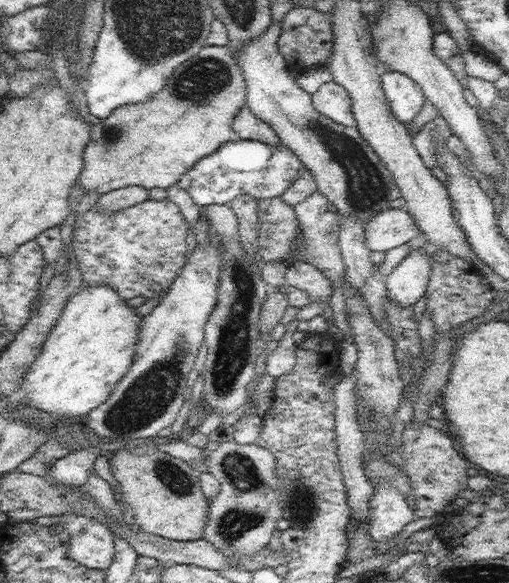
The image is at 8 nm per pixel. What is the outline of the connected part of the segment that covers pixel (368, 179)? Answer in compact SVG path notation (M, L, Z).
M272 20L267 31L247 43L247 47L241 47L241 53L236 55L236 62L241 68L246 81L246 105L261 120L271 126L271 129L279 136L282 145L288 147L310 169L315 178L317 190L327 196L327 199L335 205L341 219L347 216L355 216L361 222L367 223L380 211L390 207L391 201L399 199L400 191L396 186L391 172L383 165L379 156L371 149L371 146L360 135L358 127L347 127L326 118L320 114L313 105L312 94L301 89L296 82L292 71L288 68L284 56L280 53L277 43L280 38L280 21Z

